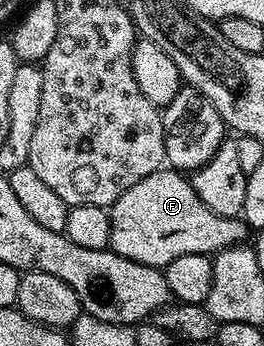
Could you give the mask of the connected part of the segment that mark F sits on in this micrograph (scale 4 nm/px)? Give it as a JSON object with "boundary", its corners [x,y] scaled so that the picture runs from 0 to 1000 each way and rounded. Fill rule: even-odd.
{"boundary":[[[655,486],[595,491],[545,509],[530,532],[500,532],[500,543],[470,552],[428,595],[413,598],[413,613],[424,647],[413,720],[485,751],[564,769],[625,775],[640,757],[667,751],[667,740],[727,740],[731,734],[807,740],[833,723],[864,720],[867,711],[894,711],[936,697],[939,656],[913,627],[867,630],[803,613],[803,601],[788,601],[788,590],[773,590],[773,578],[742,566],[731,523],[701,500]]]}

